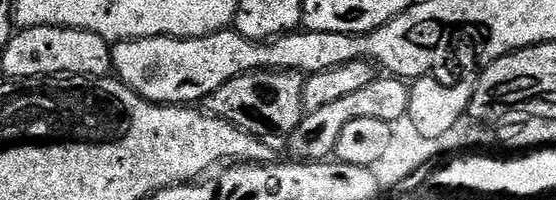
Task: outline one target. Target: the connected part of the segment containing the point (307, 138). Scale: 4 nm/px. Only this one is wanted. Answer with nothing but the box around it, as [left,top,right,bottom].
[287,76,409,160]

